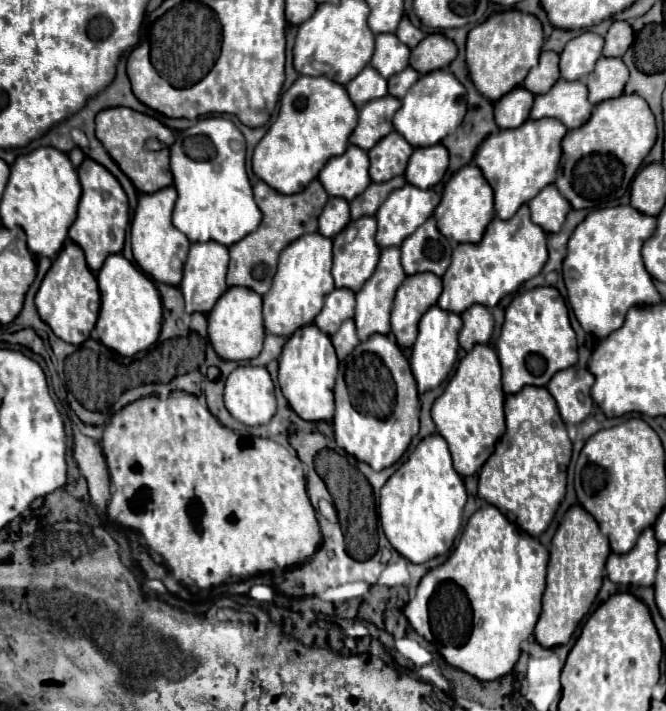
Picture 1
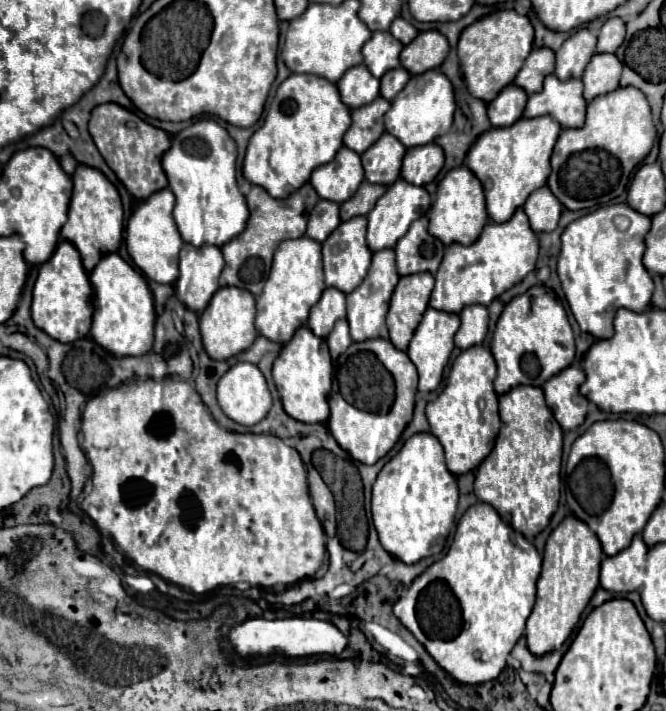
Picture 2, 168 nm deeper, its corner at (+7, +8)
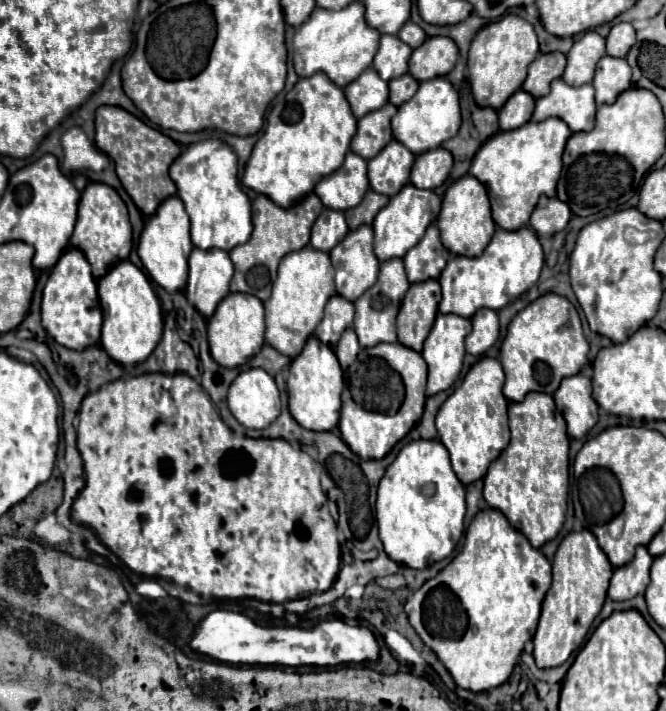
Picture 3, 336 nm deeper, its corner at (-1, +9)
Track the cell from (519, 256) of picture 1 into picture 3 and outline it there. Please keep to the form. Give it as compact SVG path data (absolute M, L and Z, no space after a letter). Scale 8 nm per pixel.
M522 227L512 233L496 229L492 241L480 257L452 257L448 261L446 269L438 279L442 287L440 313L454 313L464 319L472 319L472 313L482 307L500 311L502 307L514 303L538 281L542 265L542 245L538 243L538 237L532 229Z

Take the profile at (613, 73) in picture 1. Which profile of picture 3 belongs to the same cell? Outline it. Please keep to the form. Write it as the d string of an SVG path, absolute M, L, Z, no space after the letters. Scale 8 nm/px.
M602 57L596 67L594 89L596 89L596 105L612 103L616 97L630 87L632 69L626 59L616 57Z

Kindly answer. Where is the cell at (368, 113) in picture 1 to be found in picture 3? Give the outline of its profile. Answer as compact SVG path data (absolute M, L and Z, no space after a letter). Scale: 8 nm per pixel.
M386 103L382 109L372 111L358 119L358 131L352 137L350 149L364 157L372 159L388 141L392 141L392 129L390 129L390 119L396 115L396 107L392 103Z

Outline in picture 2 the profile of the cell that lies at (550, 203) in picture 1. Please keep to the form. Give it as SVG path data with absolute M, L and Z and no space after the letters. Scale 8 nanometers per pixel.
M542 186L528 196L528 200L524 204L524 212L526 212L534 232L552 232L558 224L562 204L548 190L548 186Z

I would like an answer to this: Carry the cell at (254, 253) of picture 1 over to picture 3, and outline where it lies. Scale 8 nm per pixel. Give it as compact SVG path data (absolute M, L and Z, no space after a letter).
M314 193L292 209L282 209L274 205L268 197L258 195L252 203L252 225L254 225L252 237L248 243L238 245L230 251L230 259L236 269L230 283L230 291L248 293L258 297L260 301L266 301L270 297L272 283L276 281L276 267L280 259L292 251L300 251L310 243L310 231L320 211L322 211L322 203Z

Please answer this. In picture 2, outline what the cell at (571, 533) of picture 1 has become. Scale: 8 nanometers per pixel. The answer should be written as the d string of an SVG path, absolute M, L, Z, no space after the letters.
M574 514L566 516L550 534L544 548L544 564L540 586L536 592L536 606L526 622L526 638L532 654L546 654L560 648L572 634L580 614L598 588L598 570L602 560L602 546L598 536L580 522Z

